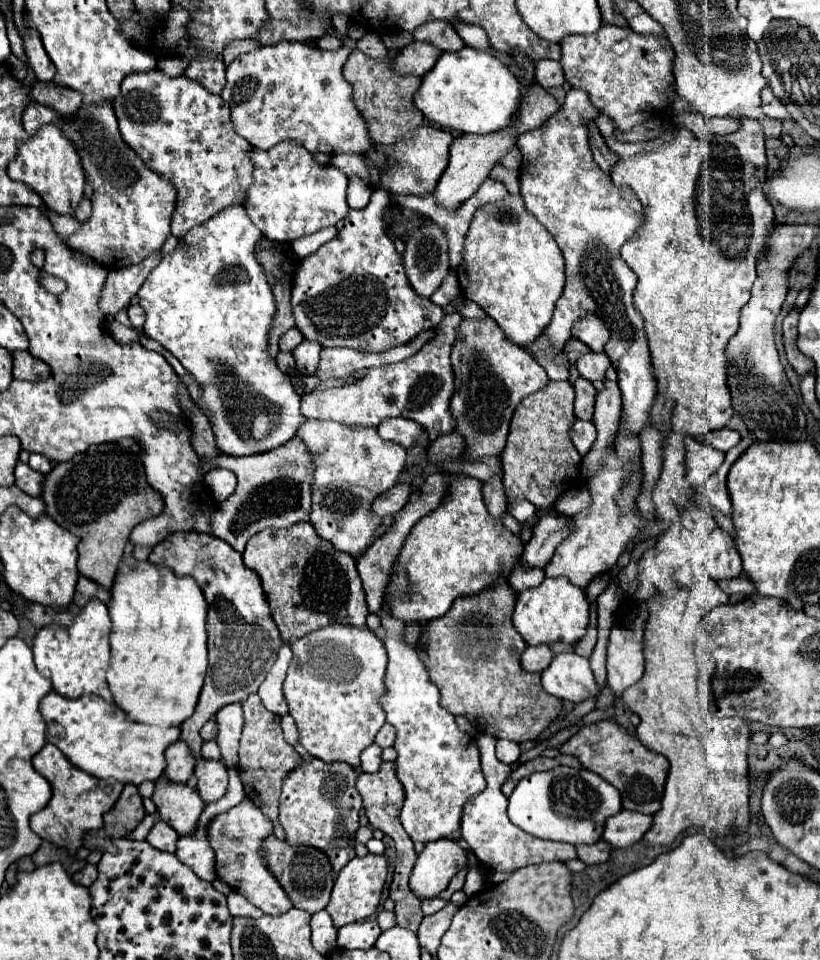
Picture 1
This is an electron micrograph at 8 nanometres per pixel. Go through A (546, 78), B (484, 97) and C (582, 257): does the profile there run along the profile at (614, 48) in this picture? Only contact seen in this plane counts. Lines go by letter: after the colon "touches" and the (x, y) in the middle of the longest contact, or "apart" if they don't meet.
A: touches (562, 69)
B: apart
C: touches (588, 97)

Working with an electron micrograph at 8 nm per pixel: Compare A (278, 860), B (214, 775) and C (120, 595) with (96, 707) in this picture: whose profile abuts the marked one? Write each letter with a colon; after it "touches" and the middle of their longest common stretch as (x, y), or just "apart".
A: apart
B: apart
C: touches (140, 722)

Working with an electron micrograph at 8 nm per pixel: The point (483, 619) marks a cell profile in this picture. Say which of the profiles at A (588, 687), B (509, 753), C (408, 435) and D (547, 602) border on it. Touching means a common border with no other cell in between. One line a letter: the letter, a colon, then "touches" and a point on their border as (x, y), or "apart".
A: touches (548, 692)
B: touches (509, 740)
C: apart
D: touches (513, 623)

